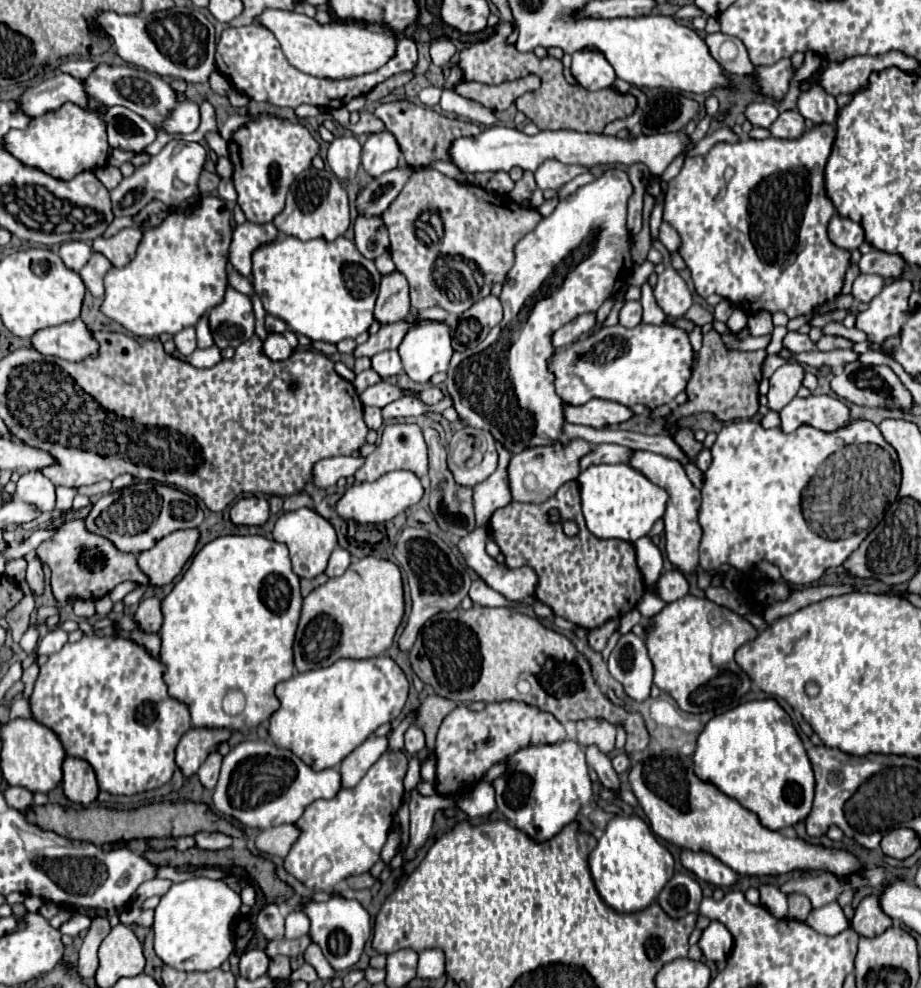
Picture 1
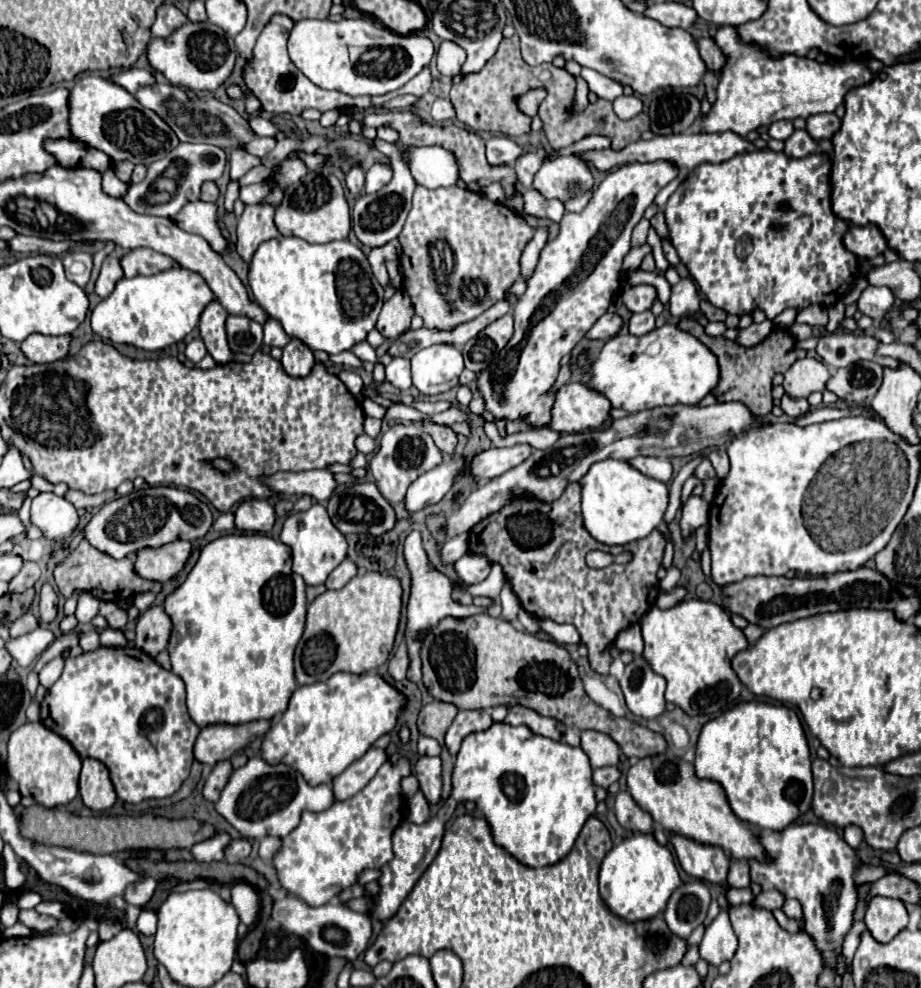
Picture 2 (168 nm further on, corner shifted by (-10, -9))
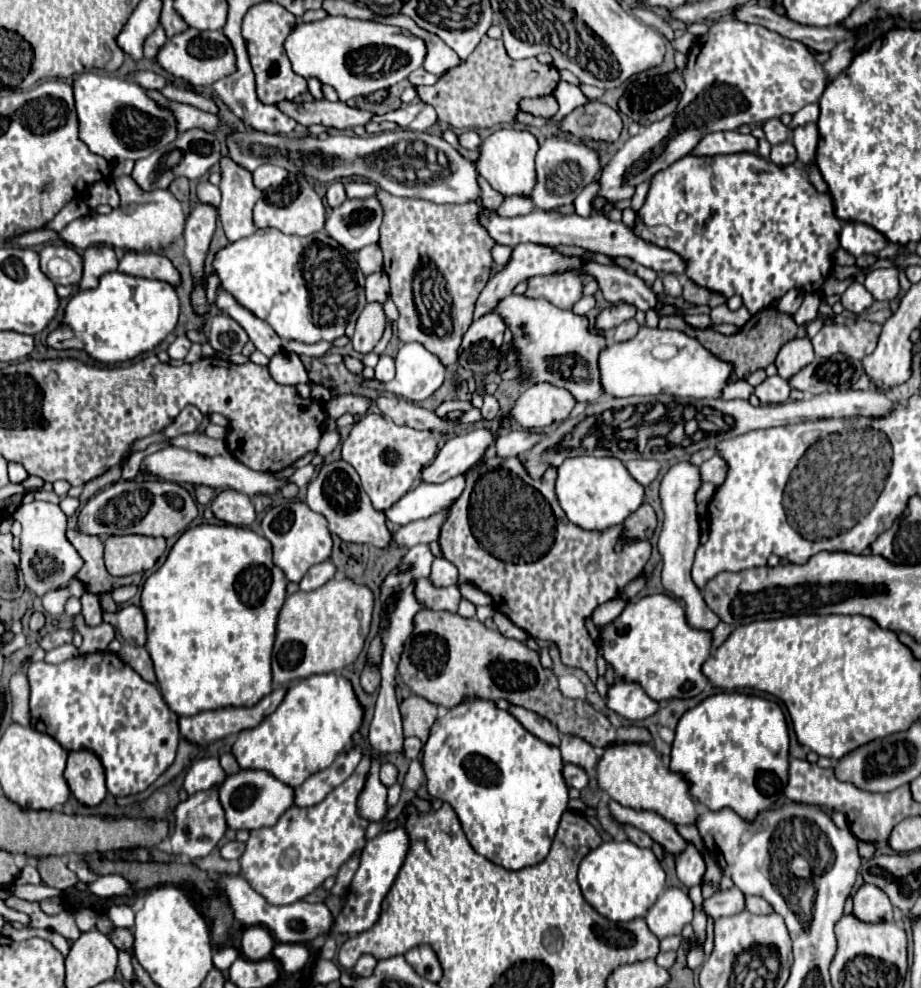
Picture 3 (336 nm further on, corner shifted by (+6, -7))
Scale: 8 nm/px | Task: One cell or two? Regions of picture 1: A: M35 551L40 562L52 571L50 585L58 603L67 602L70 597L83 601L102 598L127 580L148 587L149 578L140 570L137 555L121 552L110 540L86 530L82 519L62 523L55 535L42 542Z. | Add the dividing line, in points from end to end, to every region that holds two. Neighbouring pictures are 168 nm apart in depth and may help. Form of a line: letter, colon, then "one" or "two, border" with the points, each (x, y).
A: one

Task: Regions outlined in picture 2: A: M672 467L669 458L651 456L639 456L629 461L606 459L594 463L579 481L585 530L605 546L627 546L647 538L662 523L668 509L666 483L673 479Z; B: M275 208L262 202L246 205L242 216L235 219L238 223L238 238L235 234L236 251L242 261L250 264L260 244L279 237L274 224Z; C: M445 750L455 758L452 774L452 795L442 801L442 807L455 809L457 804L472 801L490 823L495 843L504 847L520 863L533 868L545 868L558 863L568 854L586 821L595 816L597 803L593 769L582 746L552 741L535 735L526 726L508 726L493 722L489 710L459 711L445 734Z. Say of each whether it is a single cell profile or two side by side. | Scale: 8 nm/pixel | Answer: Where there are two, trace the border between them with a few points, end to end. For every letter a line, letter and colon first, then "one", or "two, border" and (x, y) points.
A: two, border (626, 462), (647, 476), (661, 480), (665, 484)
B: one
C: two, border (493, 722), (485, 730), (469, 734), (461, 742), (455, 757)

